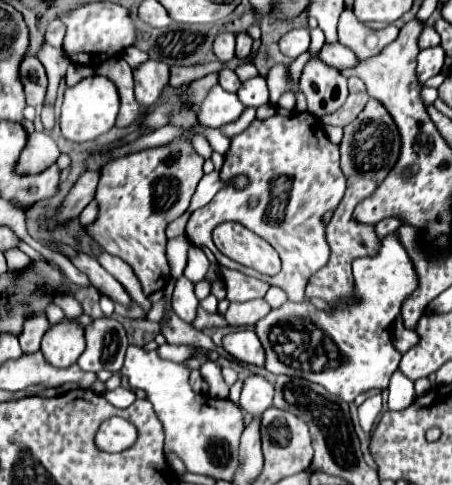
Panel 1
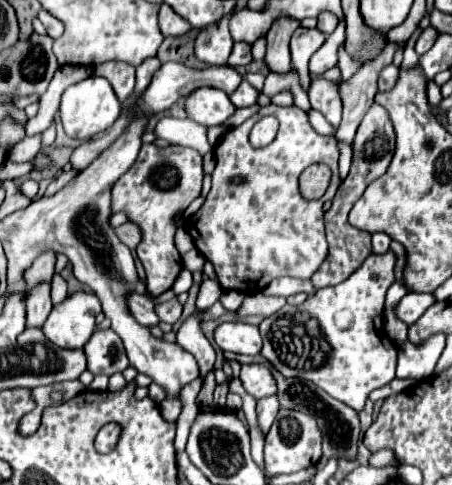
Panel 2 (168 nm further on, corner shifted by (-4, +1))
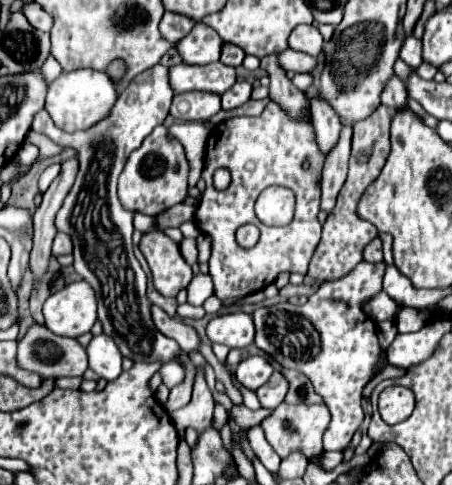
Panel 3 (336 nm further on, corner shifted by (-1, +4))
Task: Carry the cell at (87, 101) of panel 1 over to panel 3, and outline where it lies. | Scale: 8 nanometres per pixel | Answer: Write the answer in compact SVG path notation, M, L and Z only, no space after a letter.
M76 69L62 73L54 83L48 85L46 111L60 129L70 133L86 131L110 115L110 109L114 107L116 99L118 99L118 91L114 83L106 77L106 73L94 69Z

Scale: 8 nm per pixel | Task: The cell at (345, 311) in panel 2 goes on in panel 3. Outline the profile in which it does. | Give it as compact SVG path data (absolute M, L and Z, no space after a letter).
M362 261L346 277L322 283L304 305L292 305L286 301L274 307L256 309L252 315L254 323L262 323L262 333L258 329L256 335L256 343L262 345L262 351L284 369L304 373L330 409L332 421L324 435L326 451L344 451L364 419L362 389L374 377L382 349L376 323L366 317L362 305L368 297L382 291L384 271L384 263Z

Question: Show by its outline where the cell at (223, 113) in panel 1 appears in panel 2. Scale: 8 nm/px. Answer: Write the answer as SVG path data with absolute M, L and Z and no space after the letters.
M199 88L187 96L185 112L197 124L219 126L235 112L235 106L225 92L217 88Z

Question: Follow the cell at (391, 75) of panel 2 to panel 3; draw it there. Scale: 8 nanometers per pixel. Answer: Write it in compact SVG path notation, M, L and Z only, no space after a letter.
M394 75L388 83L386 83L386 89L382 91L382 103L386 105L386 107L390 107L390 109L400 109L400 107L404 107L406 105L406 99L408 99L408 95L406 95L406 89L404 89L404 83Z

